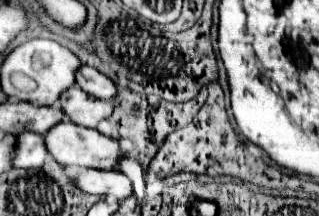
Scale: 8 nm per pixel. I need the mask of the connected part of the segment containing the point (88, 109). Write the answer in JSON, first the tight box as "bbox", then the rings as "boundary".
{"bbox":[60,87,112,127],"boundary":[[[70,87],[60,95],[60,107],[68,115],[68,119],[82,127],[96,127],[102,119],[112,115],[112,101],[96,99],[80,87]]]}

